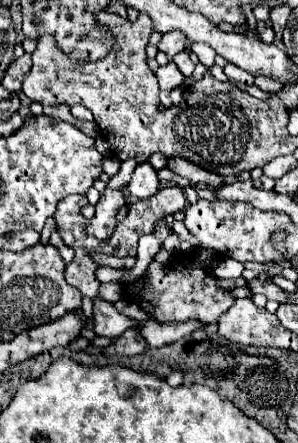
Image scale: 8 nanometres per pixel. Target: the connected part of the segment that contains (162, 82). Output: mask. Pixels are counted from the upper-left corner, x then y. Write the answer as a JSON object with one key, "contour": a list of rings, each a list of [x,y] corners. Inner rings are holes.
{"contour":[[[169,62],[167,66],[161,66],[155,72],[155,76],[159,80],[159,88],[161,90],[173,90],[173,88],[181,86],[181,82],[183,82],[183,74],[179,72],[179,68],[175,68],[173,62]]]}

